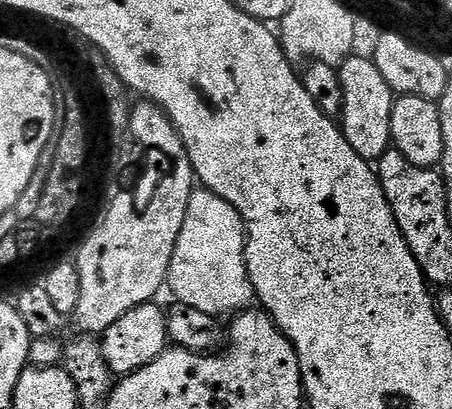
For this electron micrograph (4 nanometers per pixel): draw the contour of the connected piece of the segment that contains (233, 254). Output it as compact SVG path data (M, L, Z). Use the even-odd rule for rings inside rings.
M203 187L193 188L186 223L182 223L168 268L166 285L172 288L173 298L217 319L223 318L223 313L235 315L249 308L254 294L246 271L245 240L244 221L226 199Z

